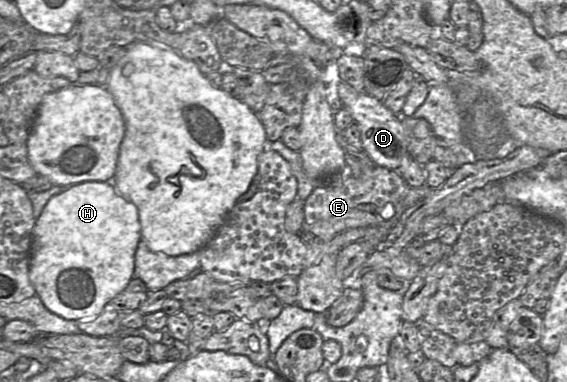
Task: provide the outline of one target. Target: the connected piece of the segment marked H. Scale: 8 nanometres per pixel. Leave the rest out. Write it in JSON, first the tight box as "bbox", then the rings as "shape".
{"bbox":[29,181,141,322],"shape":[[[87,181],[67,186],[67,189],[49,199],[41,215],[36,220],[33,229],[33,240],[30,257],[29,279],[35,288],[36,295],[41,299],[44,306],[52,313],[75,322],[96,318],[100,315],[107,303],[123,291],[130,280],[134,277],[135,252],[141,240],[140,222],[137,207],[118,195],[112,186],[105,181]]]}

